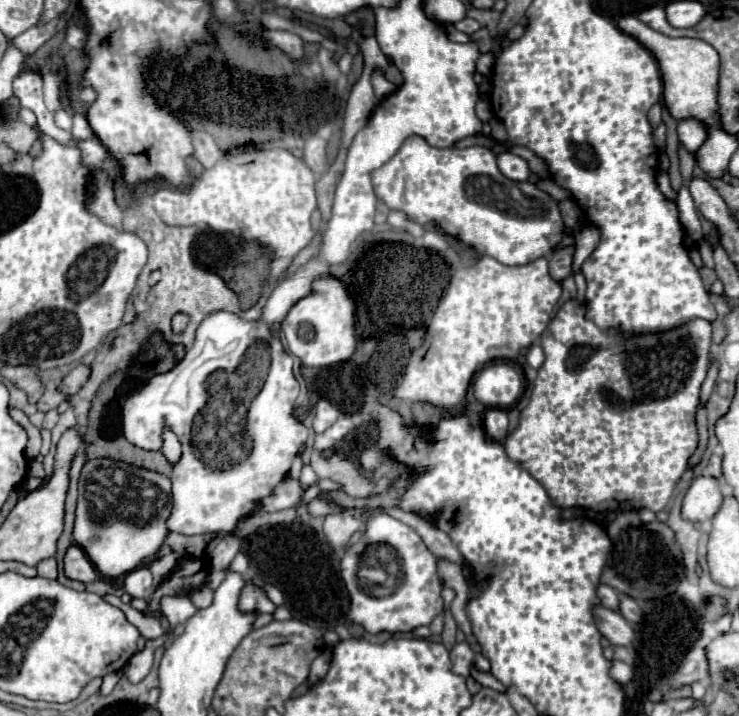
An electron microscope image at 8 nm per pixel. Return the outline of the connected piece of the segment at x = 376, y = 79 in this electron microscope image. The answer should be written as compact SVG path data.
M374 73L374 77L372 77L372 85L374 85L374 95L376 95L378 99L388 97L388 95L396 89L390 81L386 81L386 79L384 79L384 75L382 75L382 73Z

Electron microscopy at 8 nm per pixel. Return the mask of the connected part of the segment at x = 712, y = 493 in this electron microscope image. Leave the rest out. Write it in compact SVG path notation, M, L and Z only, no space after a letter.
M696 477L682 501L682 517L690 521L708 521L722 505L720 481L716 477Z

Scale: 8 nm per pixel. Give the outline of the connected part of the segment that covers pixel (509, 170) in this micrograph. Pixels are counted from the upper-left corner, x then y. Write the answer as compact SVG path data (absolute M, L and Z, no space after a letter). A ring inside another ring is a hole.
M504 151L498 155L498 167L512 181L526 181L532 175L528 163L522 157L512 155L510 151Z

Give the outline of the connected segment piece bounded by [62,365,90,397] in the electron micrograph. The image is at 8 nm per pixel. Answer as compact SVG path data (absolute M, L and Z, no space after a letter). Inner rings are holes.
M78 365L78 367L72 369L72 371L66 375L66 379L62 381L62 391L70 397L72 393L76 393L76 391L82 387L82 383L88 379L88 375L90 375L90 369L84 367L84 365Z

